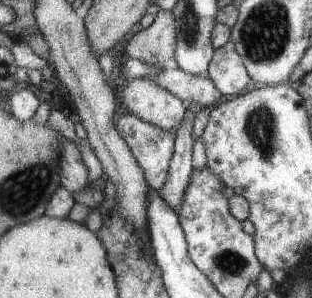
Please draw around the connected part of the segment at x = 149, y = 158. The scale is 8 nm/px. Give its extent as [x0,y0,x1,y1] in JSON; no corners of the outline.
[115,110,177,191]

